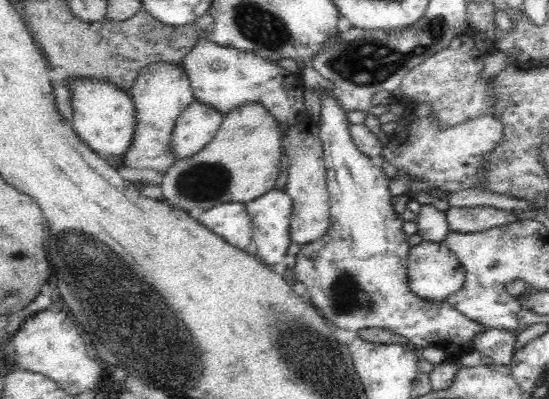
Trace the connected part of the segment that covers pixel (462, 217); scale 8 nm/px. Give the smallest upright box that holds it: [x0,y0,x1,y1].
[445,206,518,232]

